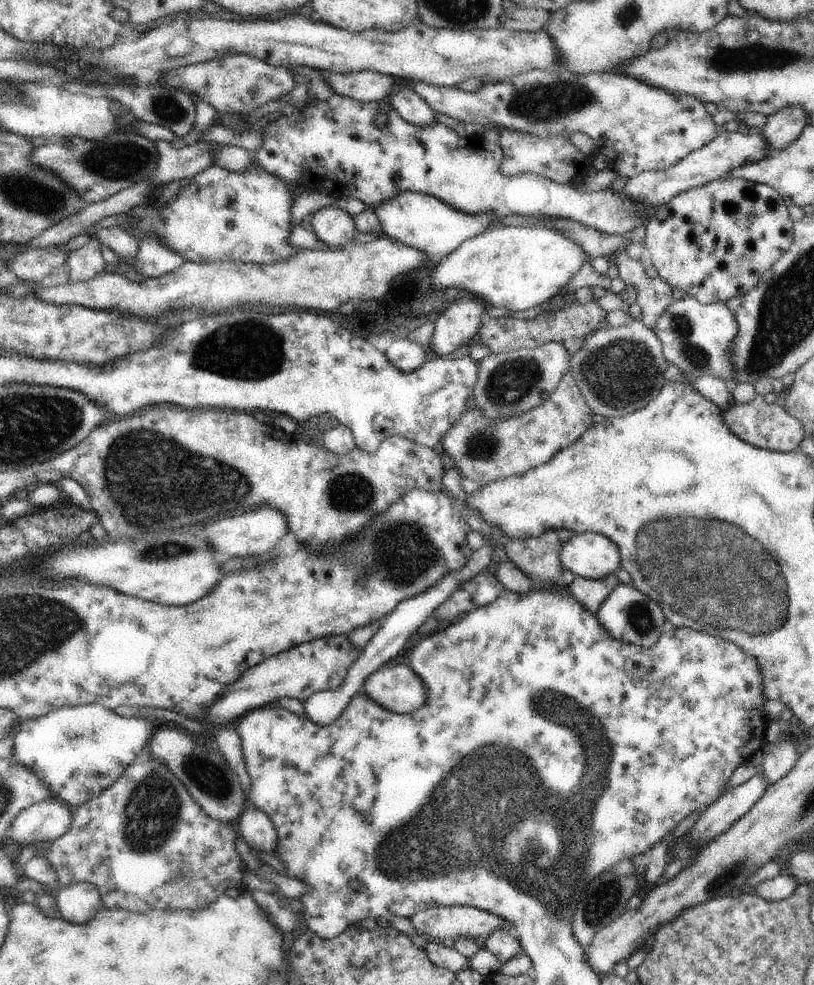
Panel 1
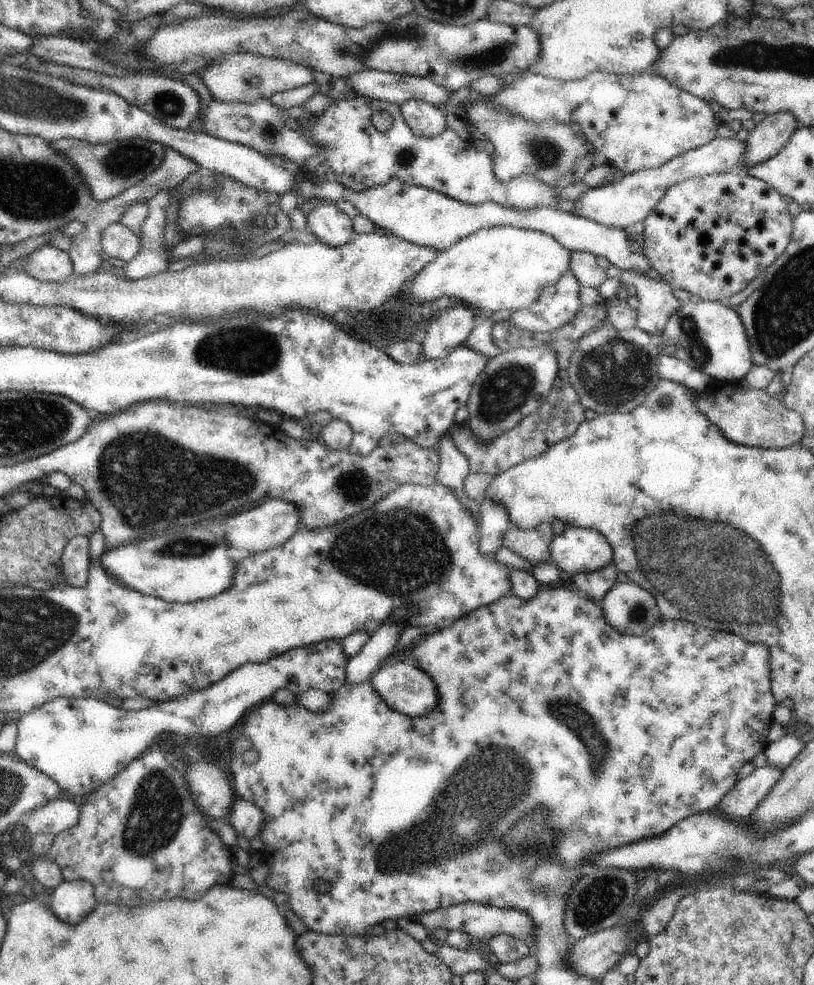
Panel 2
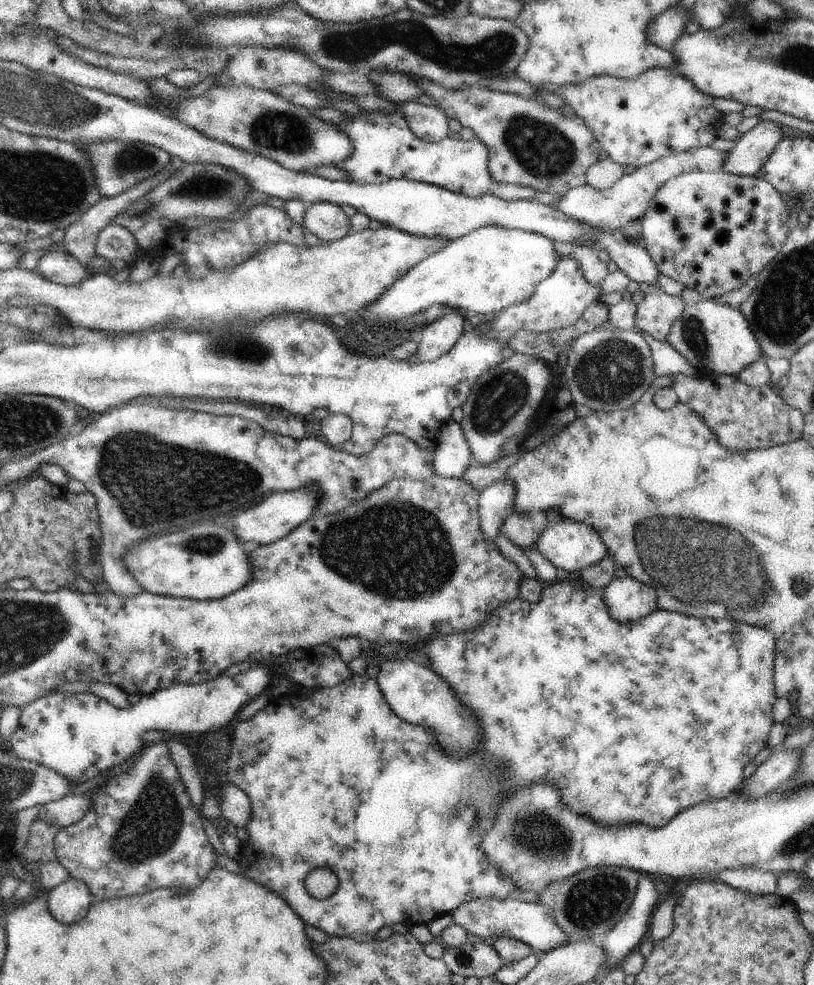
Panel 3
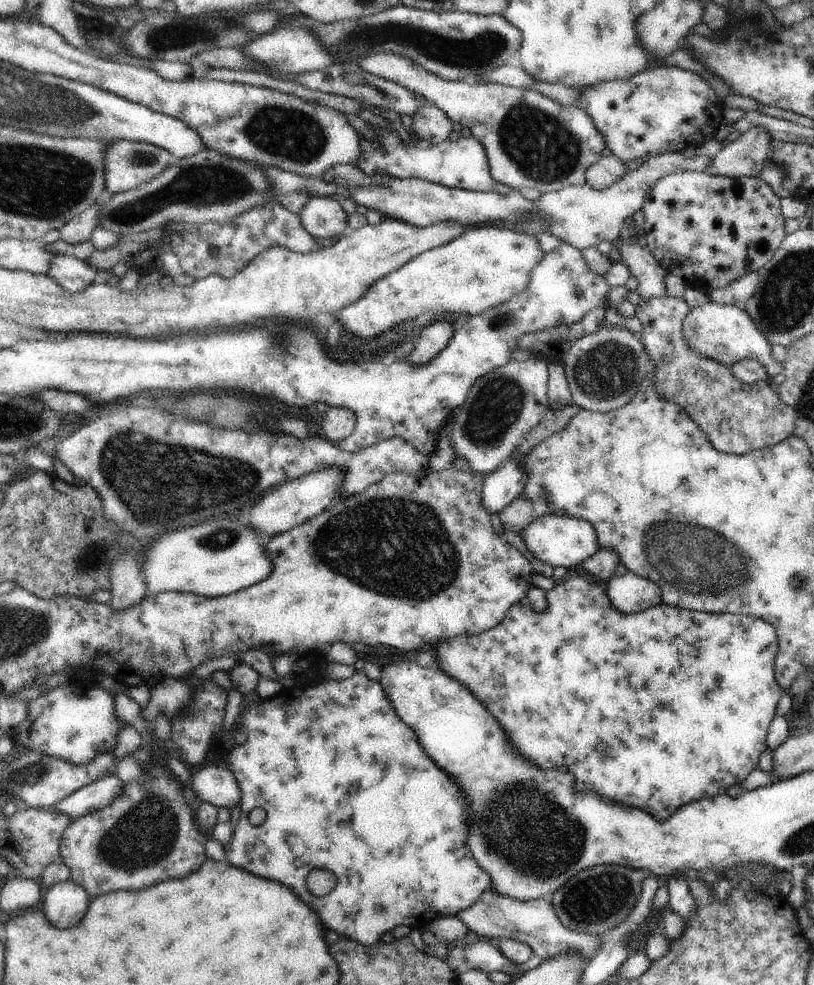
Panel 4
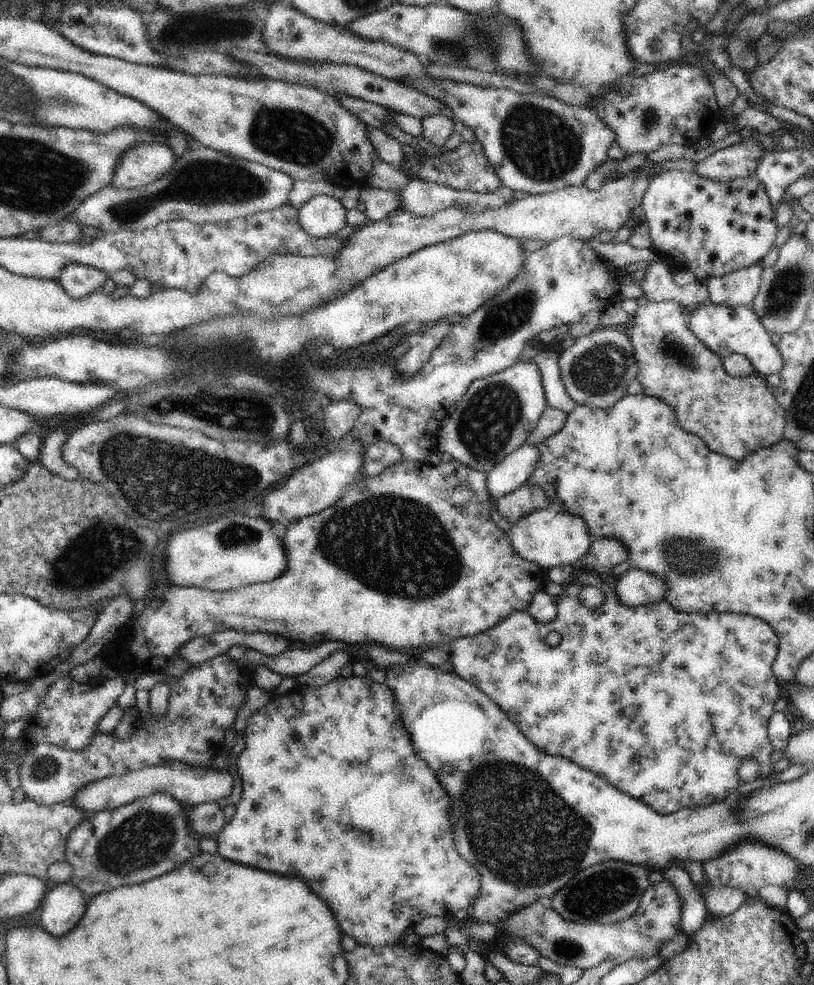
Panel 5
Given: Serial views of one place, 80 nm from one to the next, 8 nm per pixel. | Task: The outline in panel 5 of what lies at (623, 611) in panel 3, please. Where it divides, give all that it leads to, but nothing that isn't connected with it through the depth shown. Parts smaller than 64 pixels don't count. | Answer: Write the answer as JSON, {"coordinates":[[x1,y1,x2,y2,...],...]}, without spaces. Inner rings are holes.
{"coordinates":[[630,568,622,576,611,580,620,604,628,608,648,606,665,600,667,587,656,575]]}

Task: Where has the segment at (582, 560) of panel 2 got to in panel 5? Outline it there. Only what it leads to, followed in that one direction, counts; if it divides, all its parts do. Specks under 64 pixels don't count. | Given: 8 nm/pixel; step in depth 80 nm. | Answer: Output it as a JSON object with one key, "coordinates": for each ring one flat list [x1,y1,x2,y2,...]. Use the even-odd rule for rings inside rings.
{"coordinates":[[555,506,522,517,507,535,523,559,548,569,565,564,573,566,579,558,587,554,594,542,583,518,571,515]]}

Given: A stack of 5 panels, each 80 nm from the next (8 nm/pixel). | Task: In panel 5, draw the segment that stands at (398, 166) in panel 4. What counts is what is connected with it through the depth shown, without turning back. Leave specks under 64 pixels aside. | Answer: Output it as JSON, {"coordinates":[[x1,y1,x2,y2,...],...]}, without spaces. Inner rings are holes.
{"coordinates":[[461,142,453,151,444,151,439,155,425,157,423,162,406,159,406,176,408,178,430,181,453,189,491,193,503,186,496,176,494,168,486,158,481,142]]}

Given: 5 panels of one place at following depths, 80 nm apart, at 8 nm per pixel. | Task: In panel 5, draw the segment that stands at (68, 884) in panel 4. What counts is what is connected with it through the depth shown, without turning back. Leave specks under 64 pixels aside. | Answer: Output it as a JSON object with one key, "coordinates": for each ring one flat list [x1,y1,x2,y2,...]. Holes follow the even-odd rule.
{"coordinates":[[71,881,57,884,46,893,41,905,39,925,52,936,64,936,70,932,86,910,82,890]]}

